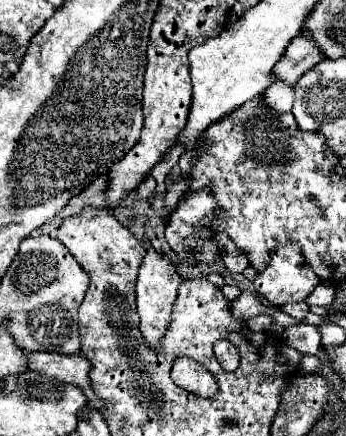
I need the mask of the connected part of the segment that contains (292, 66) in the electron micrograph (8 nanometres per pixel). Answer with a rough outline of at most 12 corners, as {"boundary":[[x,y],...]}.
{"boundary":[[297,35],[273,67],[275,79],[293,87],[325,57]]}

